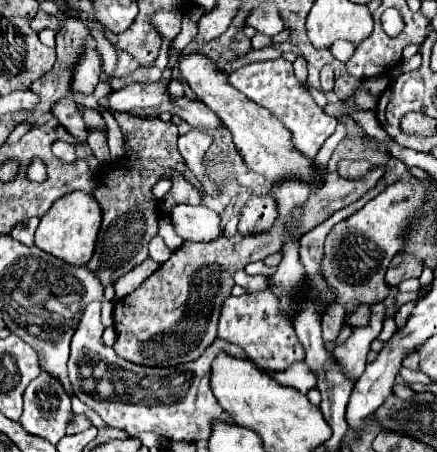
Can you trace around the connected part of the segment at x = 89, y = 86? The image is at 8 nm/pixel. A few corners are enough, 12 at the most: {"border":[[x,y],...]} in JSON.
{"border":[[86,48],[72,80],[72,92],[92,94],[102,78],[100,54]]}

